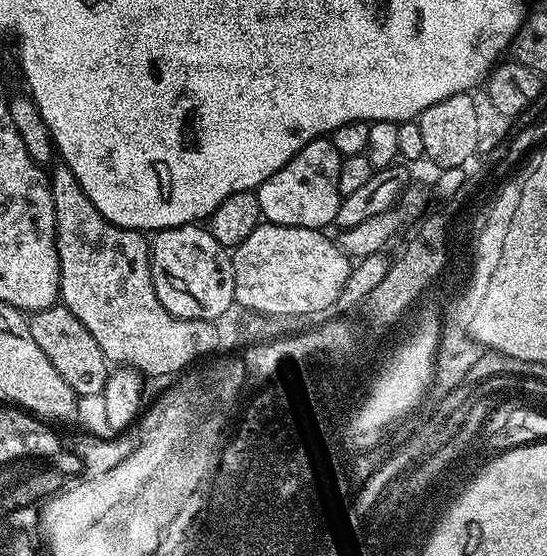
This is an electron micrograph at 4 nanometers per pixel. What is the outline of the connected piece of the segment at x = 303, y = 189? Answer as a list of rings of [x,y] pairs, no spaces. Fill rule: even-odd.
[[[319,138],[305,144],[288,163],[280,166],[280,170],[276,170],[276,174],[272,174],[272,178],[265,180],[256,190],[263,221],[280,226],[316,228],[319,230],[325,229],[327,227],[325,224],[333,225],[336,210],[340,210],[340,202],[343,198],[342,191],[338,188],[340,166],[343,159],[344,157],[338,152],[330,138]]]

